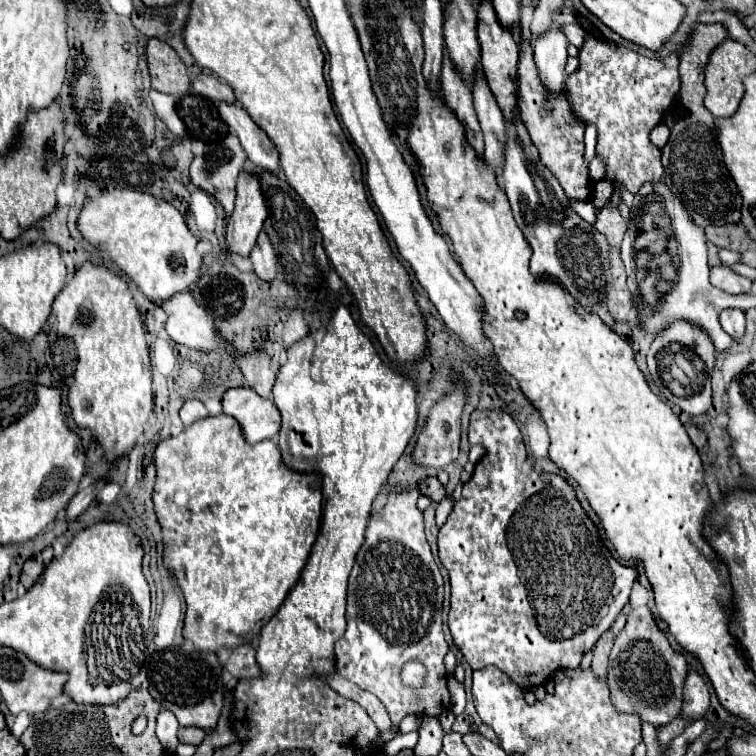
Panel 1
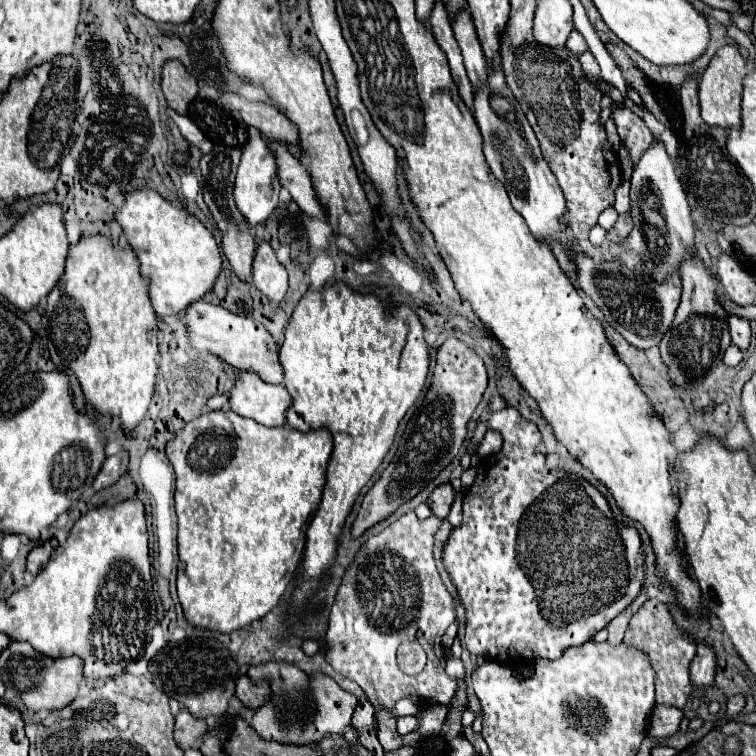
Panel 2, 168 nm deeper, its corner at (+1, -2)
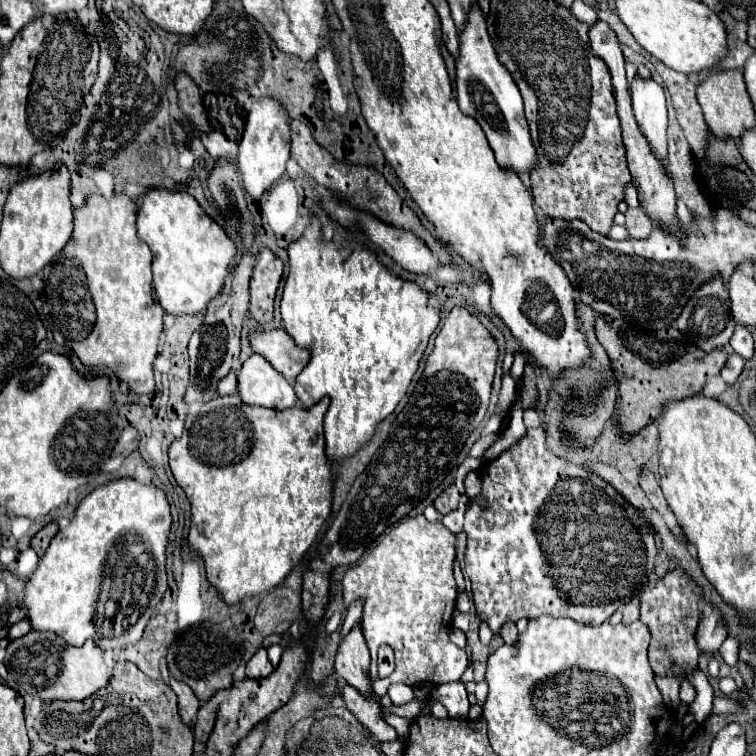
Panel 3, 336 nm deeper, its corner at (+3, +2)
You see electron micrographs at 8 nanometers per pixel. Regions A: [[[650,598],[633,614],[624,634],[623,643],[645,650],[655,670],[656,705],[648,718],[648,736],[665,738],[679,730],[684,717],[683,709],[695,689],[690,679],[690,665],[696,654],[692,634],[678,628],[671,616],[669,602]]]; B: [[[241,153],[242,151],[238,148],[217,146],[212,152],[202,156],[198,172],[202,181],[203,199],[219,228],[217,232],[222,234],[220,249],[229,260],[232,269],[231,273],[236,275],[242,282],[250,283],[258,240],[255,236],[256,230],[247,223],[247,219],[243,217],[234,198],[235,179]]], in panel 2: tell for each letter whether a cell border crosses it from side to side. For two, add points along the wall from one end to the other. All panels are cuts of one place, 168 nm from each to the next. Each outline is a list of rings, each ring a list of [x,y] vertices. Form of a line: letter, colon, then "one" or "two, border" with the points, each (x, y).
A: two, border (656, 705), (670, 704), (682, 709)
B: one

